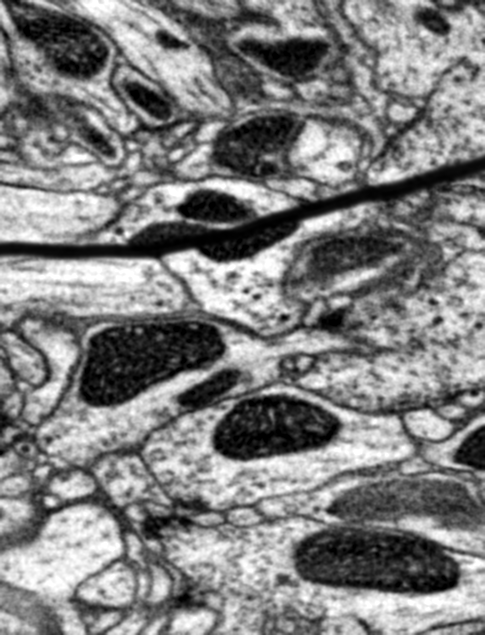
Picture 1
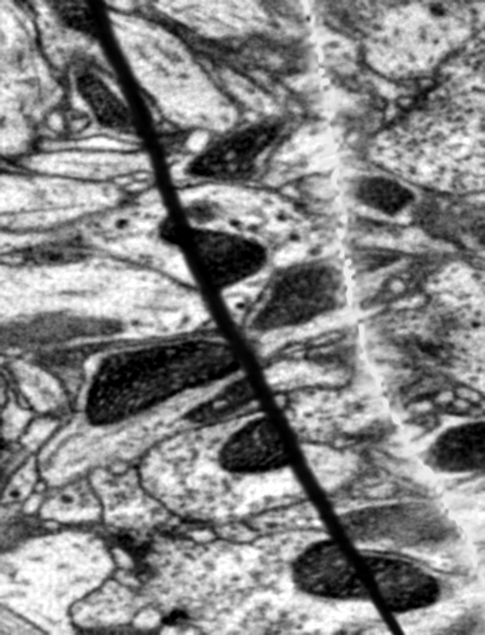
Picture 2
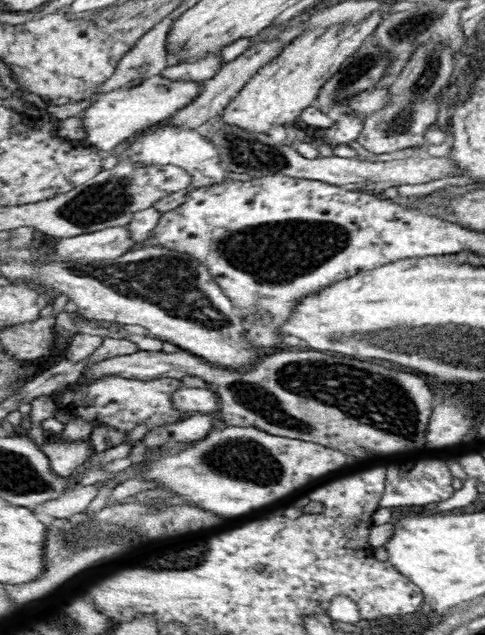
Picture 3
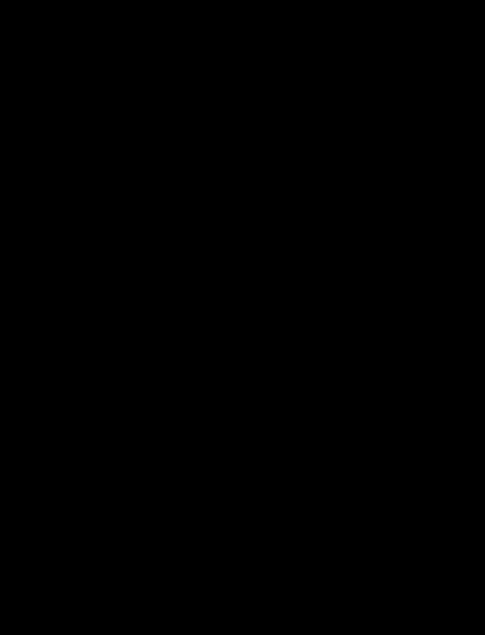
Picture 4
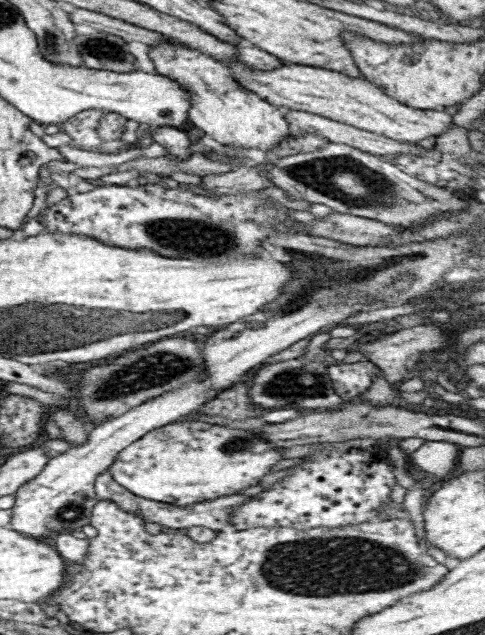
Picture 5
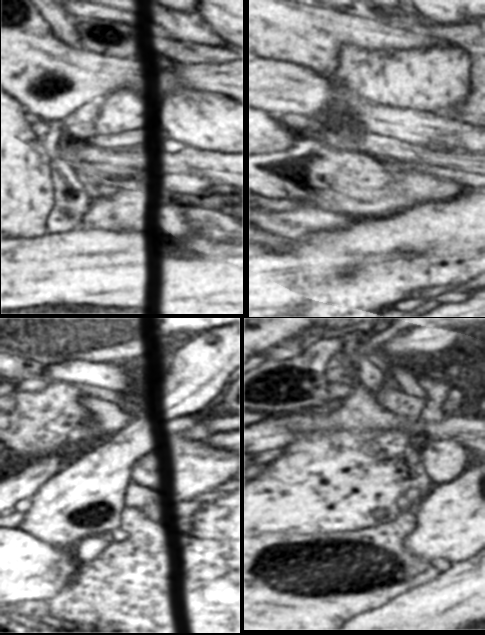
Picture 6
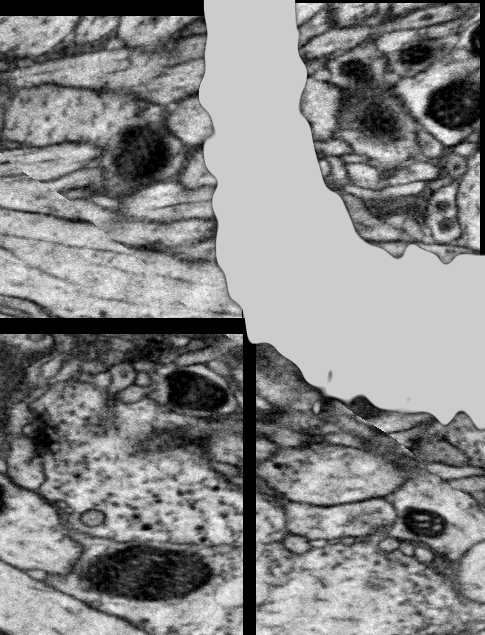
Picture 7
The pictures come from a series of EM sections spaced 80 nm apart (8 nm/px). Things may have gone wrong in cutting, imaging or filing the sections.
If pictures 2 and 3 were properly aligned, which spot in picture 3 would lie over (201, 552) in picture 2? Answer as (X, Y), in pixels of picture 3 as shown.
(287, 527)

